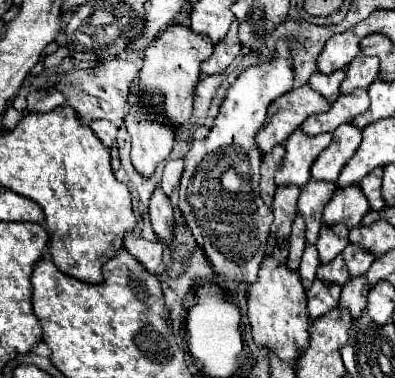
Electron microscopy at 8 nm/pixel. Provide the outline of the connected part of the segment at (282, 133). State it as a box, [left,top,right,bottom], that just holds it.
[257,85,329,153]

